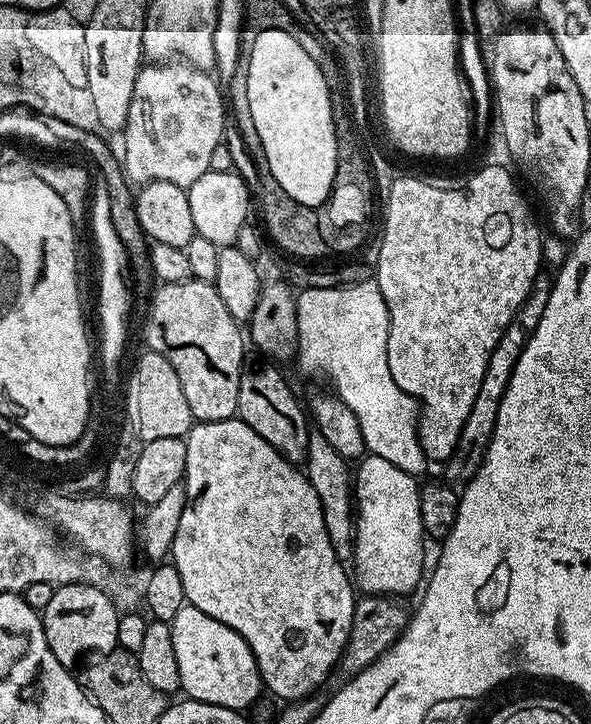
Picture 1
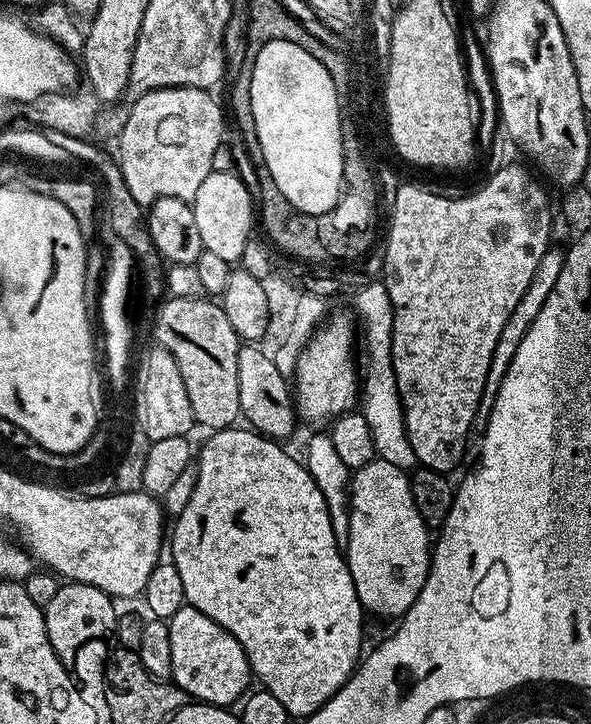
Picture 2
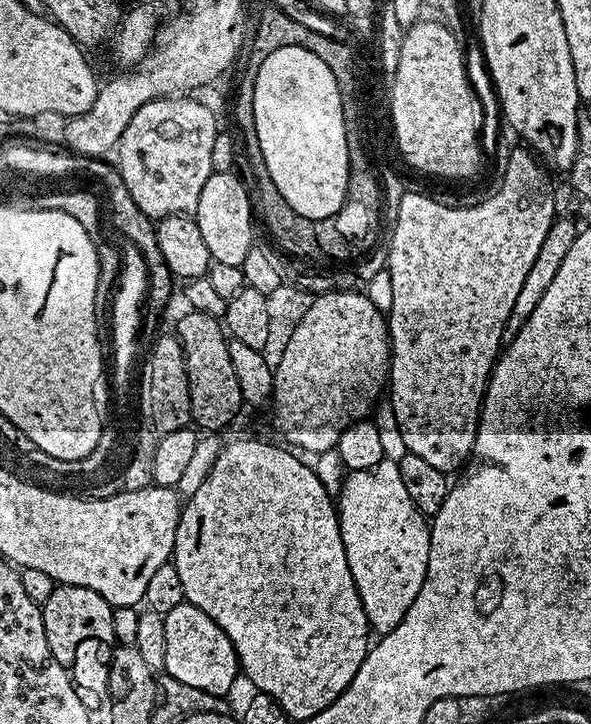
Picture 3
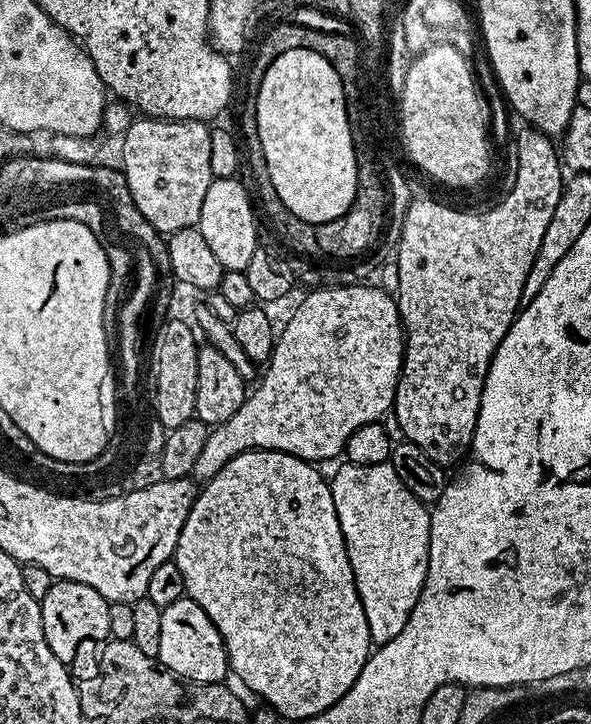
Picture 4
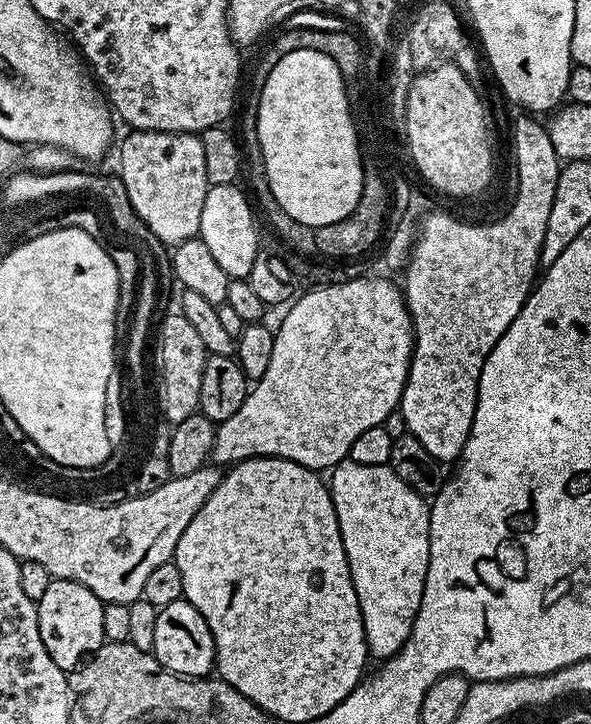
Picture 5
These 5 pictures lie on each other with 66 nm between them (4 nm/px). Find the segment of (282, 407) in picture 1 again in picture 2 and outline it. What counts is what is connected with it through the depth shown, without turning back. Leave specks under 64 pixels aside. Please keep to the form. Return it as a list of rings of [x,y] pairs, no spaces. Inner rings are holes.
[[[256,344],[241,345],[238,360],[239,406],[245,421],[261,435],[269,439],[283,440],[288,437],[298,425],[298,413],[295,409],[294,398],[289,381],[280,374],[274,360],[267,358]]]

